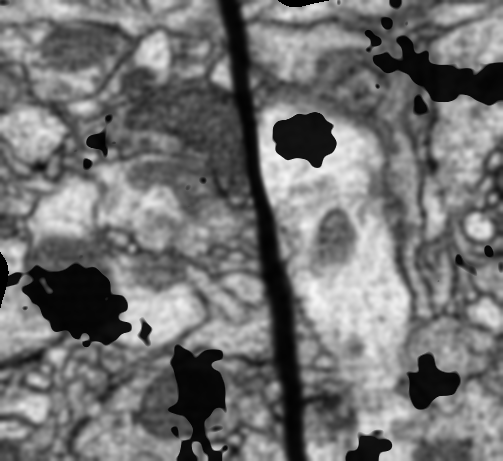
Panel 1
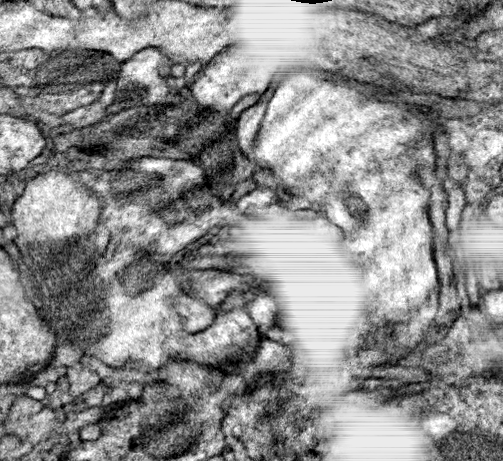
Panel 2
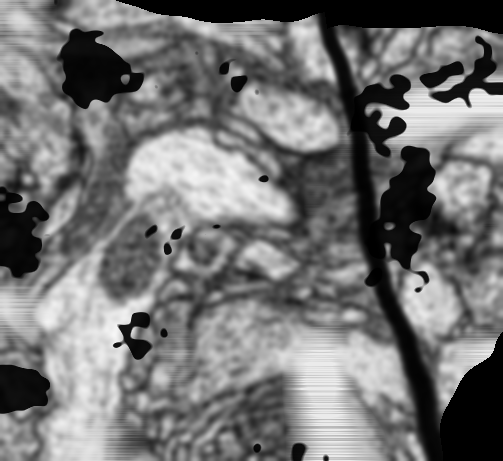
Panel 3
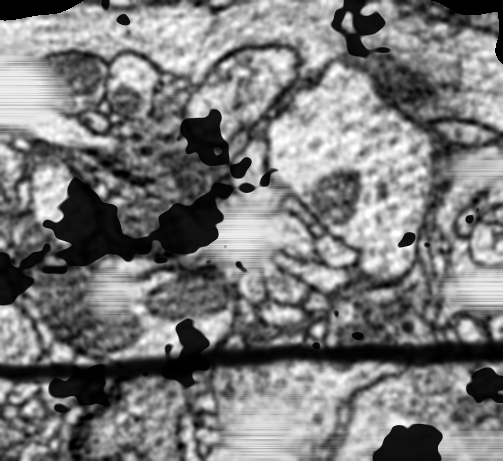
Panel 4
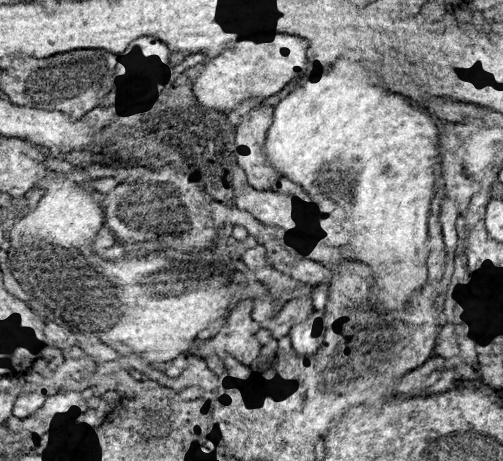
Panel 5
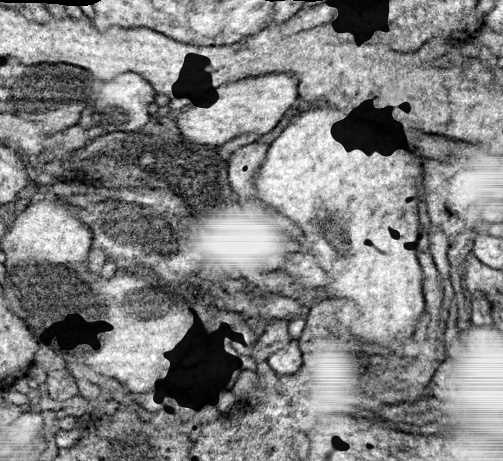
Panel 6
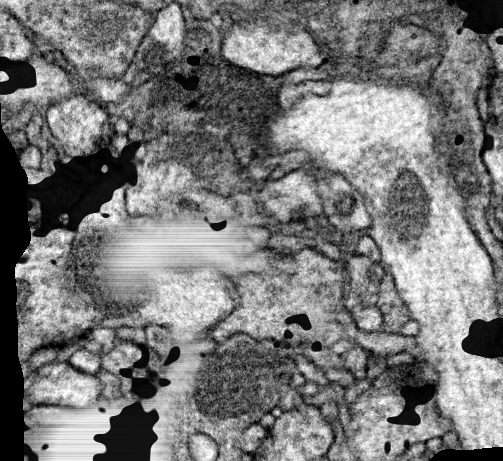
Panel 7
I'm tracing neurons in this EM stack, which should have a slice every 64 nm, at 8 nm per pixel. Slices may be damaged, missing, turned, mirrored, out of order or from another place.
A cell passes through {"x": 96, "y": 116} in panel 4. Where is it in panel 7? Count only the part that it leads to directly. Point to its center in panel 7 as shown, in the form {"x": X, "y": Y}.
{"x": 108, "y": 91}

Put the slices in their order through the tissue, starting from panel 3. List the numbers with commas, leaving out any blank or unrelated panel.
3, 7, 1, 2, 6, 5, 4

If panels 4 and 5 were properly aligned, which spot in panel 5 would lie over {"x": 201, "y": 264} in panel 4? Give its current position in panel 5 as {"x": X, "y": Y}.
{"x": 206, "y": 239}

